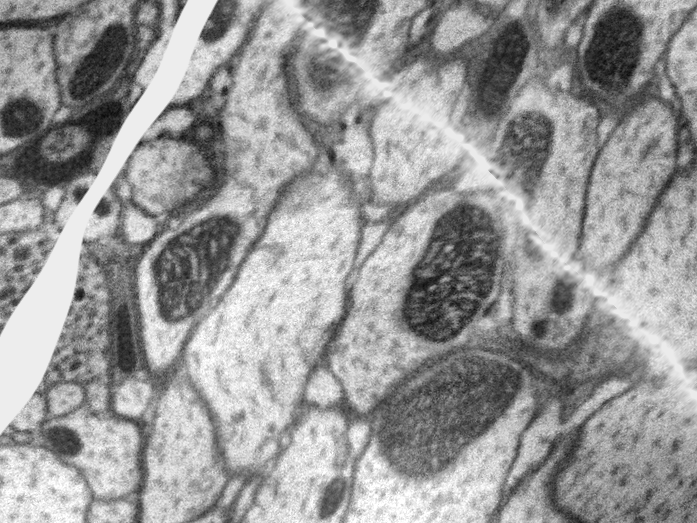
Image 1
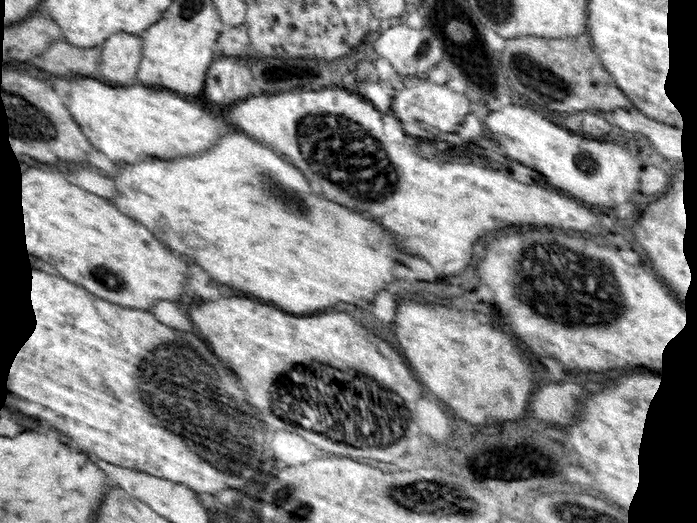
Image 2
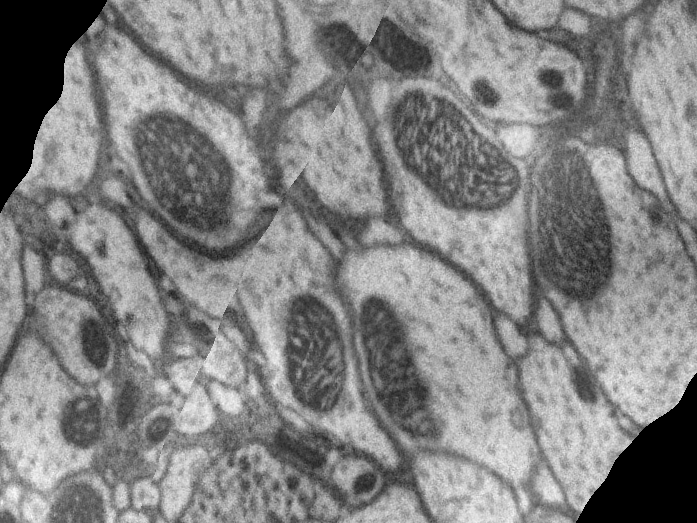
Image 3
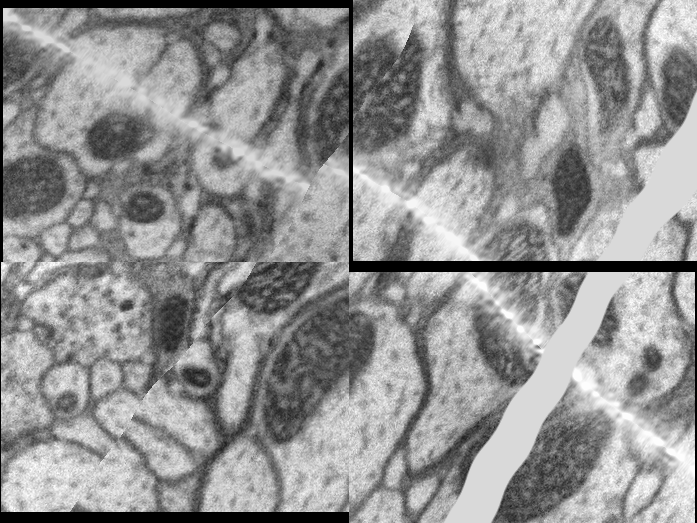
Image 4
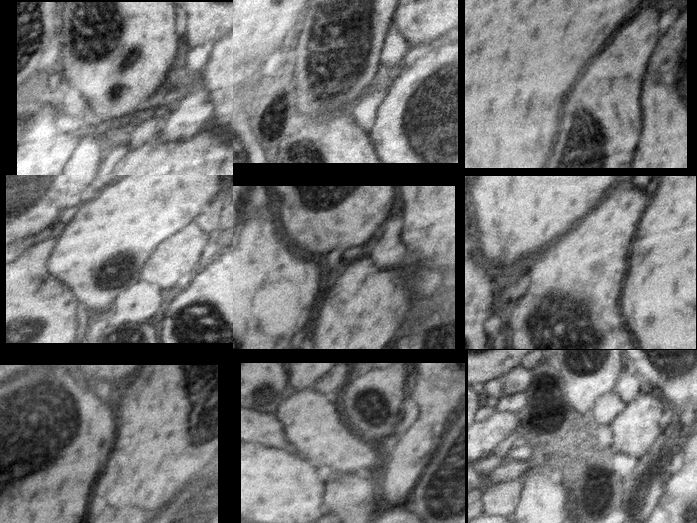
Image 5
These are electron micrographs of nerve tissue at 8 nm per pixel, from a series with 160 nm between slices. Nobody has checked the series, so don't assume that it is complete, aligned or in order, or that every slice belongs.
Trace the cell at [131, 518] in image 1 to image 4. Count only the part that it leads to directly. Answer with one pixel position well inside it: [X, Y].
[165, 457]

